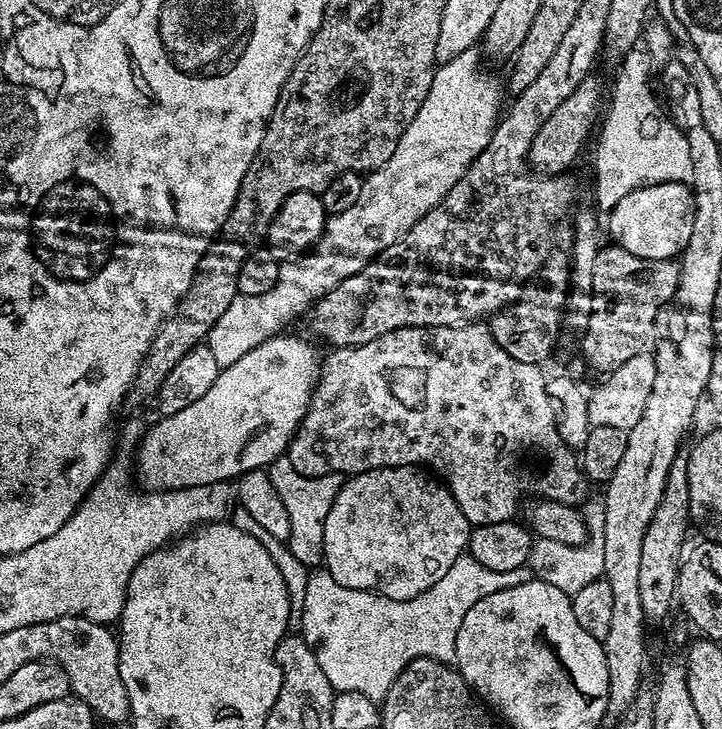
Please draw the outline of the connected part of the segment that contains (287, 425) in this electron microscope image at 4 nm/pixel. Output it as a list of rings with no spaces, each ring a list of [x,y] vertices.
[[[281,334],[272,336],[266,342],[262,342],[258,346],[254,346],[254,350],[250,350],[246,354],[242,354],[242,358],[238,358],[238,362],[234,362],[230,366],[220,369],[218,378],[214,378],[214,386],[210,386],[210,390],[206,390],[206,394],[202,394],[202,398],[190,402],[190,406],[186,406],[183,410],[178,410],[178,414],[170,414],[169,416],[160,416],[157,424],[153,428],[149,427],[143,438],[140,439],[140,447],[134,452],[134,476],[137,481],[144,483],[143,487],[148,490],[182,490],[190,486],[206,486],[207,484],[222,484],[225,482],[235,481],[237,478],[245,476],[250,470],[258,470],[259,468],[267,469],[273,462],[288,450],[288,443],[294,438],[294,434],[298,430],[298,426],[302,422],[302,418],[306,414],[306,410],[310,406],[310,398],[312,392],[316,388],[316,382],[320,378],[320,366],[322,363],[322,352],[319,352],[311,339],[303,340],[300,336],[288,336],[289,334]]]

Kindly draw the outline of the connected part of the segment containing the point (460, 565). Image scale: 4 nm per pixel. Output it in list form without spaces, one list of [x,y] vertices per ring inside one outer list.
[[[465,554],[430,590],[409,600],[391,600],[376,592],[342,586],[327,570],[312,570],[306,582],[304,609],[298,617],[299,631],[314,650],[326,682],[336,692],[366,694],[366,698],[380,702],[410,662],[425,656],[451,665],[456,659],[458,630],[470,606],[482,602],[486,594],[496,594],[528,579],[527,567],[489,570]]]

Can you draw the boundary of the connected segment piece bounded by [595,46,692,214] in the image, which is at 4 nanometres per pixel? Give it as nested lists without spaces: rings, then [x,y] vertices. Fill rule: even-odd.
[[[634,47],[622,57],[618,67],[620,73],[616,76],[616,85],[613,88],[611,85],[612,101],[609,104],[607,101],[598,130],[600,141],[596,144],[595,207],[604,214],[618,206],[626,194],[648,184],[665,184],[675,180],[688,182],[692,178],[690,142],[666,108],[664,112],[648,85],[654,67],[648,53],[643,47]]]

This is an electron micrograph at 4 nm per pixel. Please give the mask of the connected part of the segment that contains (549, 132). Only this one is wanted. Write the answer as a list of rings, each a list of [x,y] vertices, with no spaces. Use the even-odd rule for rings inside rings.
[[[589,74],[582,78],[582,82],[578,82],[578,90],[574,90],[574,94],[570,94],[570,98],[566,98],[566,102],[561,102],[558,110],[554,110],[554,114],[550,114],[546,122],[542,122],[542,130],[534,134],[534,142],[528,151],[528,163],[533,172],[542,176],[562,176],[571,169],[568,167],[579,158],[580,151],[587,146],[591,134],[593,137],[594,127],[602,112],[600,95],[603,92],[605,95],[606,84],[604,88],[603,82],[596,74]]]

